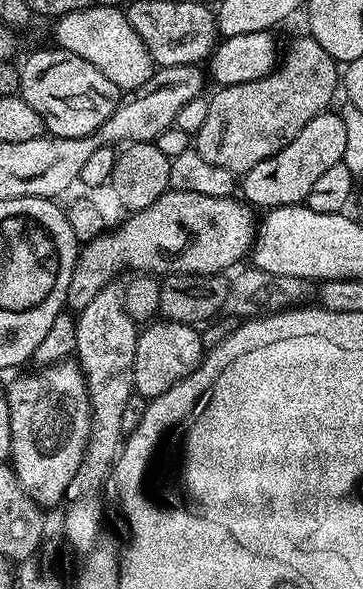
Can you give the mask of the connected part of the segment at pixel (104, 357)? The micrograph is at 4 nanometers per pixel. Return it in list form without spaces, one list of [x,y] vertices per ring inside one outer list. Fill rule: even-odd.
[[[106,288],[81,310],[76,317],[76,359],[85,373],[89,401],[92,404],[92,428],[85,447],[83,462],[68,487],[68,500],[63,516],[66,538],[77,548],[87,550],[96,543],[103,514],[103,488],[112,475],[113,465],[124,445],[121,428],[122,411],[132,391],[135,346],[138,327],[122,306],[120,293]]]

